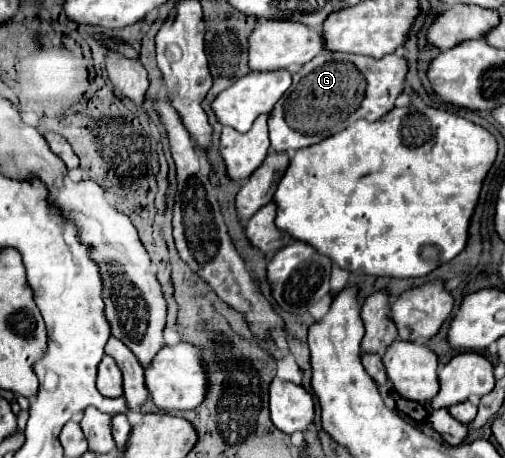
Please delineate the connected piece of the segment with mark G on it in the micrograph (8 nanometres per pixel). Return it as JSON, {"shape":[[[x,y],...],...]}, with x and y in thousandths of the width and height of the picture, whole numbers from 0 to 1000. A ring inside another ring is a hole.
{"shape":[[[683,114],[624,122],[580,162],[580,183],[572,192],[576,218],[560,210],[533,253],[537,319],[545,328],[584,332],[683,284],[711,258],[743,266],[778,236],[782,214],[798,201],[806,153],[806,127],[786,118],[766,118],[750,131]]]}

